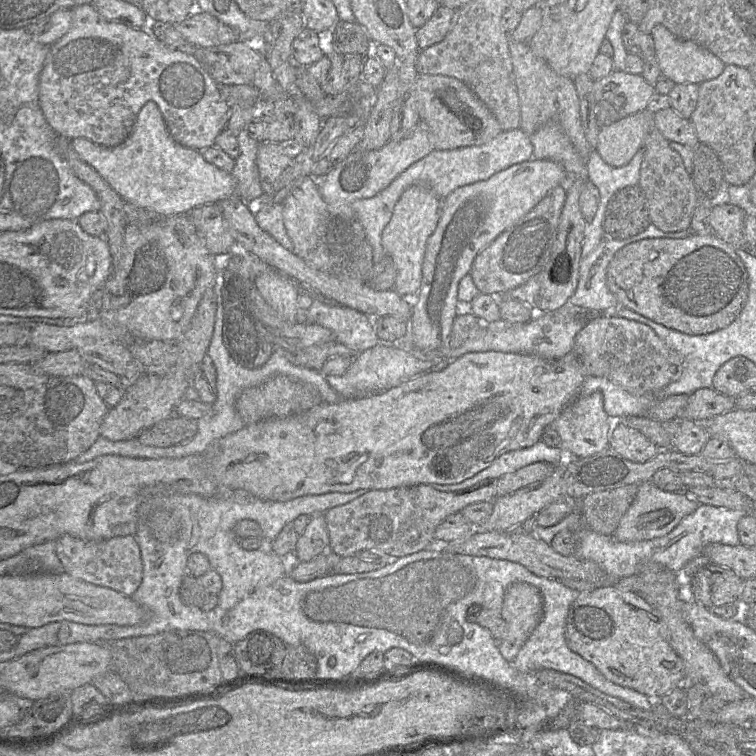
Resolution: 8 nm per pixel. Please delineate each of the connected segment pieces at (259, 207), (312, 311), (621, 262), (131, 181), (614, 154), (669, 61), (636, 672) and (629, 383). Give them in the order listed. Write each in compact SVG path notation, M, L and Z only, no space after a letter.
M263 194L262 199L255 203L256 223L283 248L293 252L293 243L284 226L283 205L272 203L269 199L270 196Z
M314 300L305 311L307 323L331 330L336 341L354 353L361 353L379 343L375 332L374 318L342 305L327 305Z
M690 233L686 238L647 238L620 249L607 268L607 285L619 306L667 328L688 335L704 335L726 328L740 314L748 299L748 273L736 251L714 235Z
M147 102L141 108L123 143L103 147L84 138L75 138L71 140L71 145L124 202L152 210L161 217L189 214L196 207L237 196L231 173L207 163L202 152L176 143L158 106L153 102Z
M644 110L599 129L595 150L612 167L627 165L643 148L645 138L654 127L654 113Z
M662 25L655 26L650 35L655 45L655 57L659 63L661 74L676 84L696 84L717 78L724 70L725 64L703 46L683 40Z
M614 585L580 592L565 625L568 647L592 663L610 682L660 699L685 682L683 660L665 638L660 613L639 593Z
M598 315L590 320L575 337L573 353L584 366L587 376L605 377L630 394L641 396L658 392L681 376L683 357L669 348L647 325L616 315Z

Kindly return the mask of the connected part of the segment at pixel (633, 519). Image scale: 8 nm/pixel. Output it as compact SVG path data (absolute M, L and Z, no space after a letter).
M645 481L639 485L634 501L621 518L612 537L619 542L636 542L665 536L685 516L694 512L699 505L685 490L682 492L667 492L658 488L651 481Z

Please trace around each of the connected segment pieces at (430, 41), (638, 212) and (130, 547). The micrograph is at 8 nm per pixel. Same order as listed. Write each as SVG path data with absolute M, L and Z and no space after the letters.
M439 6L432 17L415 32L420 50L441 42L449 32L456 10Z
M639 185L619 189L608 202L604 236L624 240L638 235L651 224L648 203Z
M63 535L55 543L56 554L63 565L64 572L73 578L110 588L126 596L131 596L141 584L143 563L135 536L84 540L71 535Z

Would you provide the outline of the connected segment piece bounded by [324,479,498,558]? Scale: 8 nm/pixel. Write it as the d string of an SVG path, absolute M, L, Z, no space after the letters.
M496 479L474 486L445 492L429 484L402 486L384 490L367 490L356 499L327 510L324 517L329 533L329 549L340 557L366 549L378 549L393 558L406 556L431 546L437 526L450 514L466 506L497 498Z

